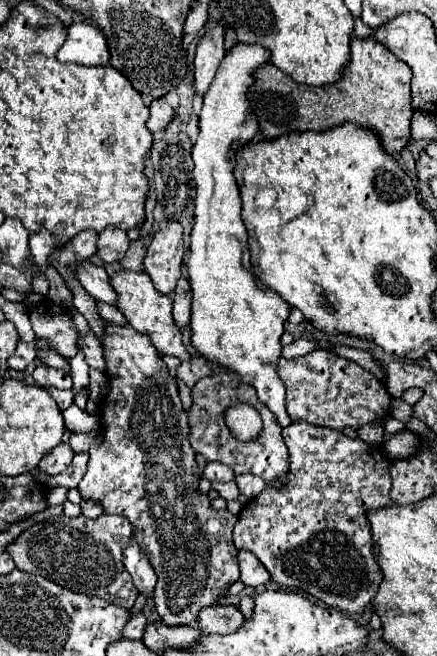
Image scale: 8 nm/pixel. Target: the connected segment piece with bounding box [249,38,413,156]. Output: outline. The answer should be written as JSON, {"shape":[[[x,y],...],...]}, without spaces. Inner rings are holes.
{"shape":[[[375,38],[351,40],[351,62],[345,68],[343,80],[313,88],[293,82],[277,66],[265,64],[255,72],[255,84],[251,86],[249,100],[251,108],[259,116],[263,138],[279,138],[285,132],[305,132],[305,130],[329,130],[345,122],[359,124],[367,130],[373,130],[387,154],[397,156],[411,140],[411,70],[401,62],[393,52],[381,46]],[[273,100],[273,104],[271,104]],[[261,106],[261,112],[259,112]],[[273,106],[273,114],[271,114]]]}

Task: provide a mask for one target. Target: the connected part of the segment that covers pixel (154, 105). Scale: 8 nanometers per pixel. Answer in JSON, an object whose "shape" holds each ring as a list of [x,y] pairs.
{"shape":[[[163,98],[161,100],[153,100],[151,102],[151,116],[147,120],[147,128],[151,132],[163,130],[173,118],[175,118],[175,110]]]}

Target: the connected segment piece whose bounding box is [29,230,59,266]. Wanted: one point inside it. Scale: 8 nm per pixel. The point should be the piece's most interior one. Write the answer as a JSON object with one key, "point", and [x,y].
{"point":[40,244]}

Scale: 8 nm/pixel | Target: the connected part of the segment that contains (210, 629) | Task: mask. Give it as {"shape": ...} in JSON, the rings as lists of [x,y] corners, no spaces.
{"shape":[[[215,604],[199,612],[199,630],[203,634],[231,634],[245,622],[241,610],[231,604]]]}

